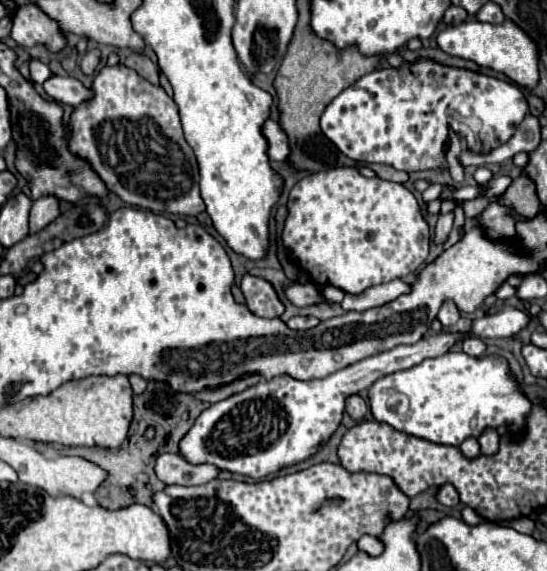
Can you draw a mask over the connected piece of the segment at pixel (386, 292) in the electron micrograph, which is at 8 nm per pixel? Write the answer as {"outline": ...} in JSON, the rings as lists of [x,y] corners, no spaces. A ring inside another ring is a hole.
{"outline":[[[392,280],[388,284],[380,284],[380,286],[372,286],[368,290],[364,290],[362,294],[346,294],[344,300],[340,302],[340,306],[348,312],[348,310],[368,310],[368,308],[376,308],[376,306],[384,306],[392,300],[396,300],[400,294],[410,292],[410,286],[404,284],[402,280]]]}

